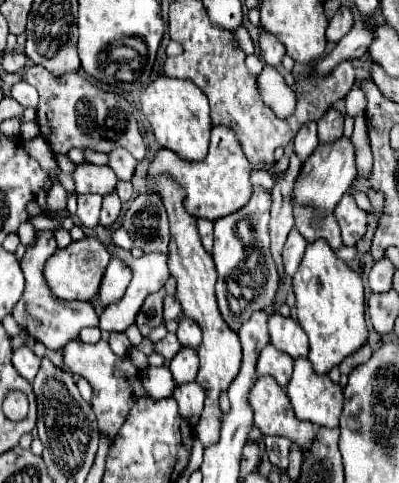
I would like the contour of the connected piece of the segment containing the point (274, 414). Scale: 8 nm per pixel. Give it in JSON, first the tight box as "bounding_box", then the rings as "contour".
{"bounding_box":[248,377,314,455],"contour":[[[258,377],[248,393],[248,403],[254,411],[254,423],[264,435],[286,437],[306,455],[308,445],[314,441],[314,425],[294,417],[288,395],[274,377]]]}

